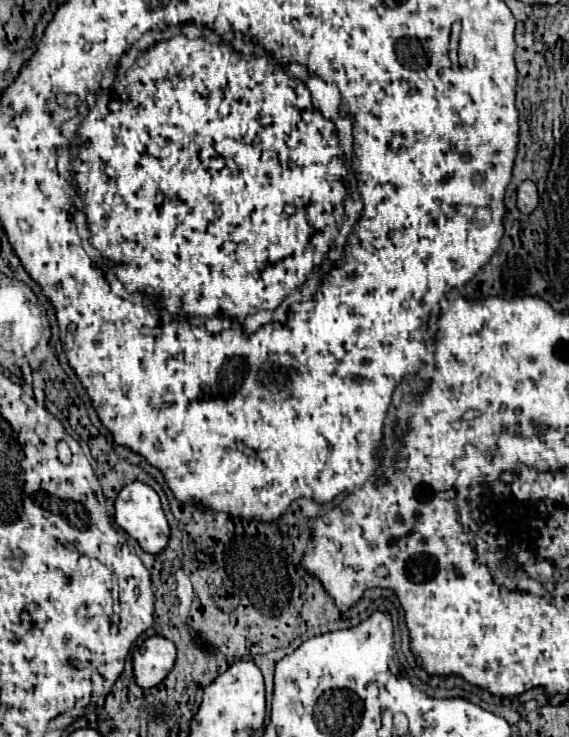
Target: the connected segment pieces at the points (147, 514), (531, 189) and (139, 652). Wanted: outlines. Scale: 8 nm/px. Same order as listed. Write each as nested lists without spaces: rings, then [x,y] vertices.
[[[133,482],[129,486],[125,486],[117,500],[115,500],[115,522],[119,528],[123,528],[131,538],[137,540],[137,544],[149,552],[149,554],[159,554],[167,548],[167,542],[169,542],[169,536],[171,536],[171,530],[169,530],[169,524],[167,524],[167,518],[165,518],[165,512],[163,512],[163,506],[161,506],[161,500],[159,500],[159,494],[145,482]]]
[[[525,180],[523,184],[519,184],[517,188],[517,208],[523,212],[523,214],[531,214],[535,210],[539,202],[539,196],[537,196],[537,188],[531,180]]]
[[[151,636],[133,652],[135,682],[141,688],[153,688],[161,684],[173,670],[177,658],[175,644],[161,636]]]

